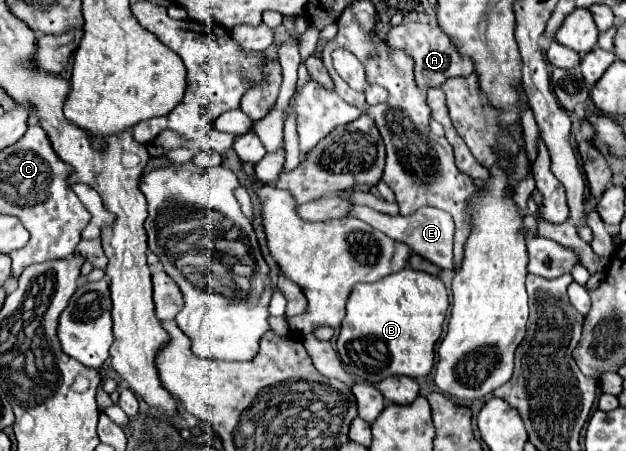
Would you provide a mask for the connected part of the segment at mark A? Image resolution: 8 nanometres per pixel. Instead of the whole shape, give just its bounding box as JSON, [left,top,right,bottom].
[384,24,472,90]

